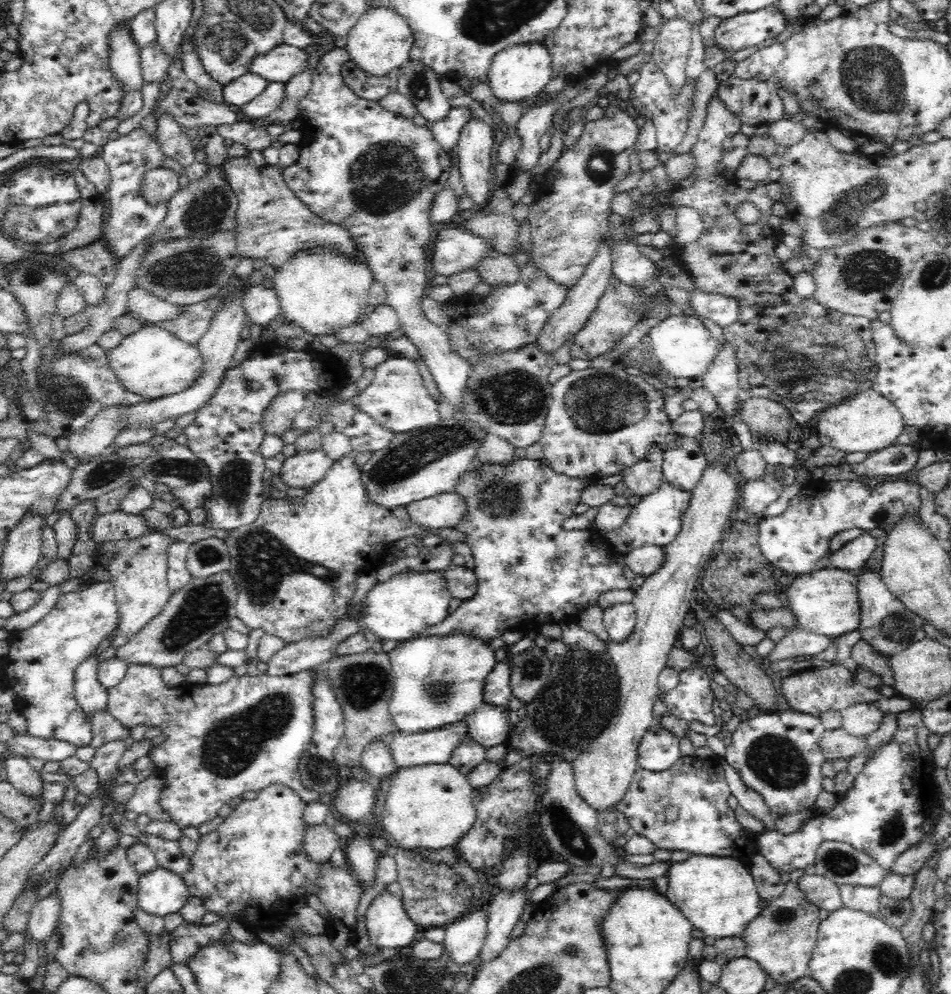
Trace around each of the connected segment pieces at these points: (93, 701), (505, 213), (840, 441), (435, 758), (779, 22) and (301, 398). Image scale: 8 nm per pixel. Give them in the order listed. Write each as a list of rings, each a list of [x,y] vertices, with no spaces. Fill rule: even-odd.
[[[91,655],[78,669],[75,675],[74,695],[80,709],[86,716],[95,716],[96,712],[104,711],[108,707],[107,691],[98,683],[98,655]]]
[[[500,186],[491,193],[488,204],[460,228],[486,239],[495,252],[512,256],[514,250],[521,249],[517,241],[520,224],[512,216],[514,205],[505,187]]]
[[[874,389],[859,391],[854,398],[829,406],[818,418],[816,430],[822,445],[832,446],[844,452],[874,452],[894,444],[907,424],[902,413],[889,398]]]
[[[466,720],[428,732],[397,732],[390,742],[390,755],[397,768],[402,769],[427,764],[446,764],[450,761],[456,746],[468,737]]]
[[[776,4],[754,12],[742,12],[721,19],[714,33],[715,46],[720,50],[738,52],[756,46],[766,38],[778,36],[786,28],[787,23]]]
[[[297,390],[278,394],[262,415],[261,425],[265,434],[282,436],[286,430],[292,429],[294,418],[300,414],[306,404],[305,397],[305,394]]]

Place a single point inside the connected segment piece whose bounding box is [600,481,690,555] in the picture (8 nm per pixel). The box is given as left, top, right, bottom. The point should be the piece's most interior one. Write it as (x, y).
(657, 518)

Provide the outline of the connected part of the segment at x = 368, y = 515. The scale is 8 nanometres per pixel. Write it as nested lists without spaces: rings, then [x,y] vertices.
[[[353,452],[346,454],[346,458],[334,462],[327,476],[308,488],[304,496],[268,498],[252,524],[228,532],[224,541],[231,554],[228,571],[237,588],[235,611],[248,629],[260,628],[265,634],[278,636],[286,644],[304,638],[326,638],[326,634],[330,634],[336,622],[346,614],[354,596],[356,578],[383,564],[396,540],[430,534],[432,528],[410,520],[405,506],[386,511],[369,500],[366,484],[362,483],[362,467],[354,463],[355,455]]]

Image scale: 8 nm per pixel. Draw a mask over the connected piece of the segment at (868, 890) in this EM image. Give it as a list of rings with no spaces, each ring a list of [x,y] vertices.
[[[839,885],[840,897],[842,897],[842,906],[852,910],[861,910],[862,912],[881,916],[880,912],[880,887],[860,887],[850,885]]]

